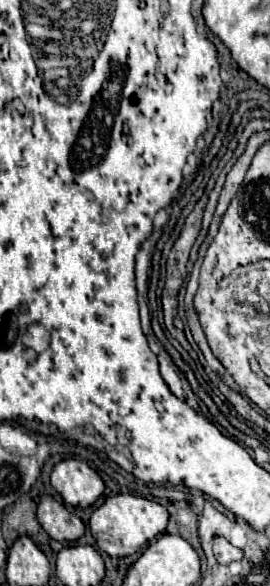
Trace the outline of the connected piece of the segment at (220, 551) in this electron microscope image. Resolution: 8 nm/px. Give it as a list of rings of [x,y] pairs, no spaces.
[[[215,538],[213,552],[215,552],[215,558],[217,558],[219,564],[231,564],[231,562],[243,558],[243,550],[235,548],[235,546],[229,544],[225,538]]]

